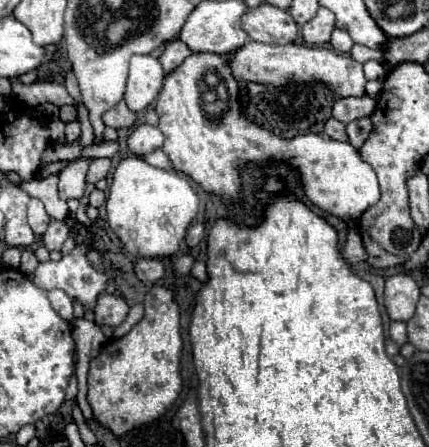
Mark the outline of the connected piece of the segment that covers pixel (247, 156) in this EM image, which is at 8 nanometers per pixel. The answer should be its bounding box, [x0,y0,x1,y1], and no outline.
[155,52,381,224]

